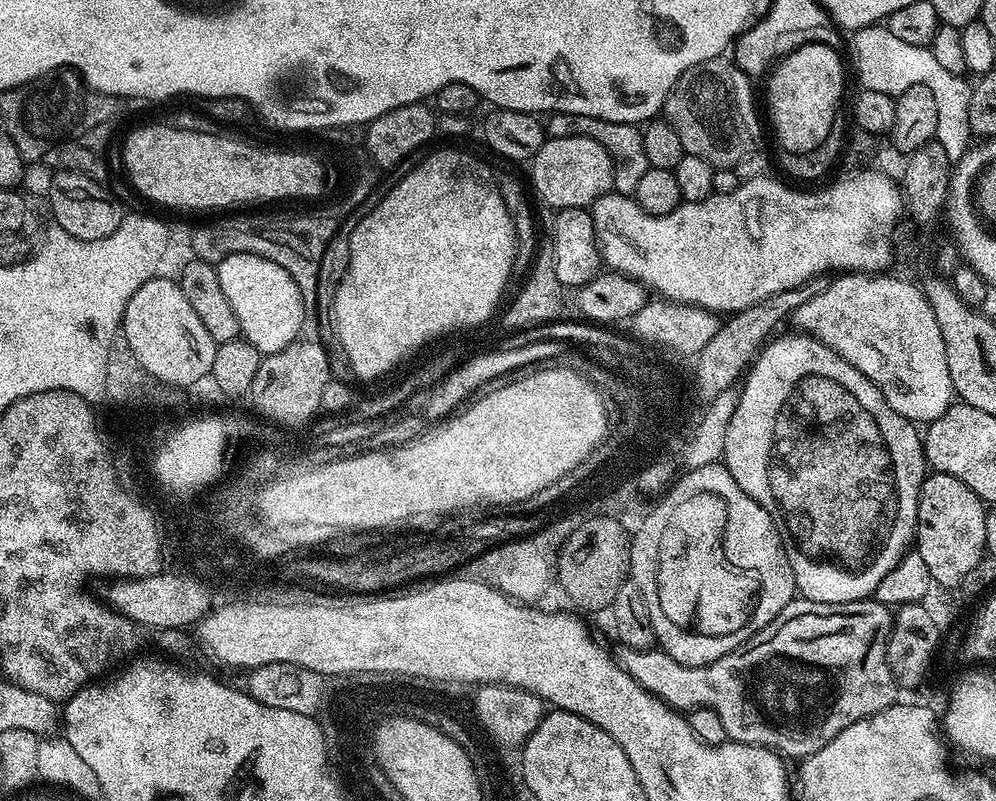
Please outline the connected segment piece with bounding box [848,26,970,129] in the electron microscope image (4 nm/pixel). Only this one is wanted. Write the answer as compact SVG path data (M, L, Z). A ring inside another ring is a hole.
M886 26L858 28L851 33L851 36L848 52L852 55L856 76L861 80L864 88L878 90L895 98L901 92L910 90L910 86L925 84L930 86L938 102L938 122L941 126L948 127L949 124L952 128L963 129L967 125L969 81L964 76L955 76L950 74L950 70L944 69L934 59L931 47L910 46L910 42L902 42L895 34L890 34Z

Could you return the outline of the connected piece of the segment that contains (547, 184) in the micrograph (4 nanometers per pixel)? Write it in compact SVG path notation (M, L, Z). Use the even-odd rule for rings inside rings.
M571 136L570 138L548 138L530 161L532 184L536 192L552 207L591 209L593 202L614 188L614 169L610 154L594 138Z

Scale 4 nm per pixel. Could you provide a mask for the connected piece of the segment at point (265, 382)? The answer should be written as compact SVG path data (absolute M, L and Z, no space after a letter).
M299 338L292 344L286 345L282 350L267 353L258 366L258 374L254 378L254 386L250 393L251 399L256 399L257 406L272 420L300 424L303 420L310 419L315 412L321 411L322 392L328 380L333 379L332 367L328 361L329 355L328 349L323 344L306 342Z

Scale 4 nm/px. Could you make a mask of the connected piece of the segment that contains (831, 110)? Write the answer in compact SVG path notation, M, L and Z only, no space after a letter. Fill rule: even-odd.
M807 44L785 56L767 77L768 112L783 151L806 154L826 142L844 92L844 64L840 54L829 44Z

